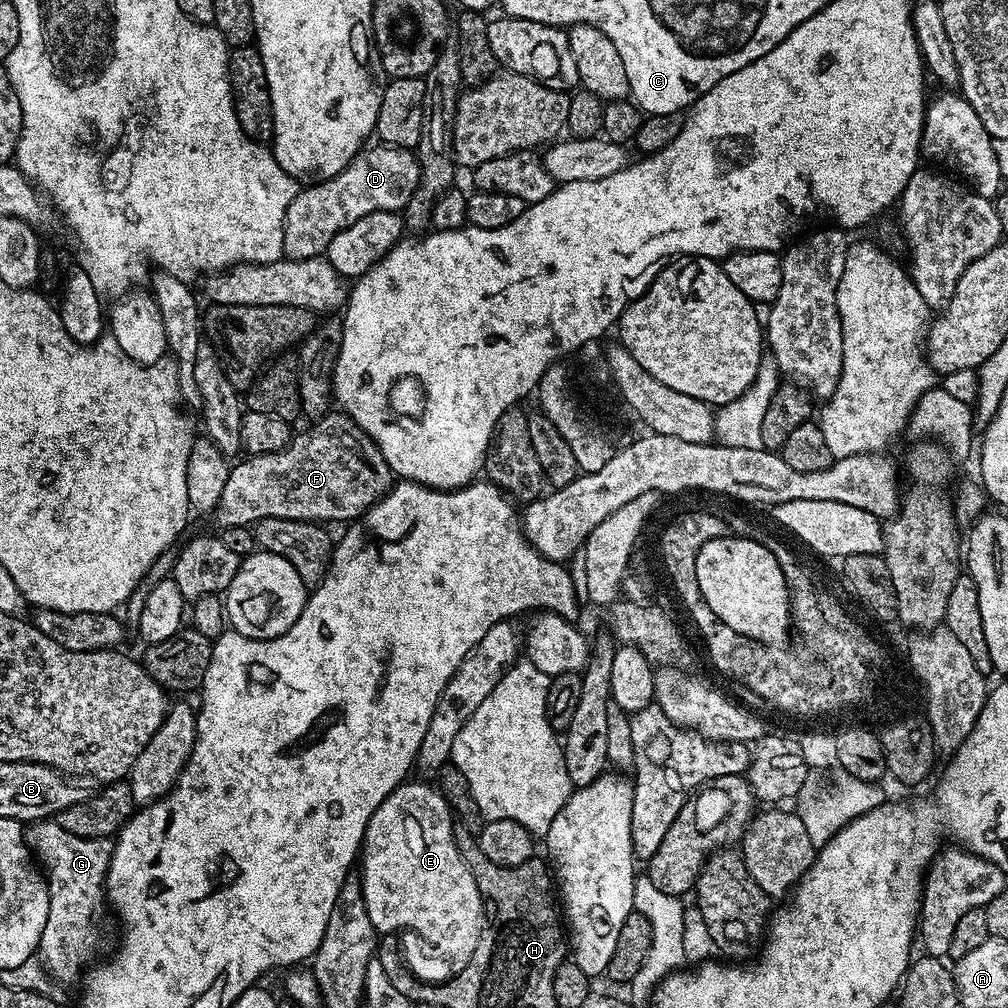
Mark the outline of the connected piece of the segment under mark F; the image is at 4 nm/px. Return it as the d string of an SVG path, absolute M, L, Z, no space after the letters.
M333 410L326 416L321 416L319 420L315 421L305 432L300 432L289 439L288 445L284 448L279 448L276 452L264 452L260 456L249 455L248 460L244 460L241 464L233 463L229 467L229 476L226 478L226 486L223 487L220 503L214 511L219 527L221 529L228 527L249 527L255 526L262 518L269 516L270 518L286 518L287 520L310 520L313 522L328 522L324 520L344 520L343 522L355 522L361 517L368 509L373 508L394 483L394 477L390 466L386 462L386 458L382 458L382 450L378 450L376 443L360 429L357 424L350 419L349 416L344 415L339 410Z

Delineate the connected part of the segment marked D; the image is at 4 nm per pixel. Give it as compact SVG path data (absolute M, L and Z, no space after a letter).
M377 143L376 148L365 146L334 178L304 186L297 191L294 202L286 210L284 219L284 256L293 260L308 260L311 256L324 256L334 234L346 226L354 226L358 218L375 212L399 213L410 202L414 190L420 186L420 164L416 161L415 151L406 148L392 148L388 144Z

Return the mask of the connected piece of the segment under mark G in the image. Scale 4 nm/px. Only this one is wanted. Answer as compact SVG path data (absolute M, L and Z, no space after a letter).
M52 818L29 823L26 839L29 849L46 873L50 894L50 914L46 914L38 960L44 963L45 970L58 983L72 984L76 979L77 983L82 976L82 971L79 971L84 967L87 969L97 959L100 919L104 916L104 908L106 912L104 880L108 877L113 841L78 838L78 834L62 830L62 826L58 826Z

